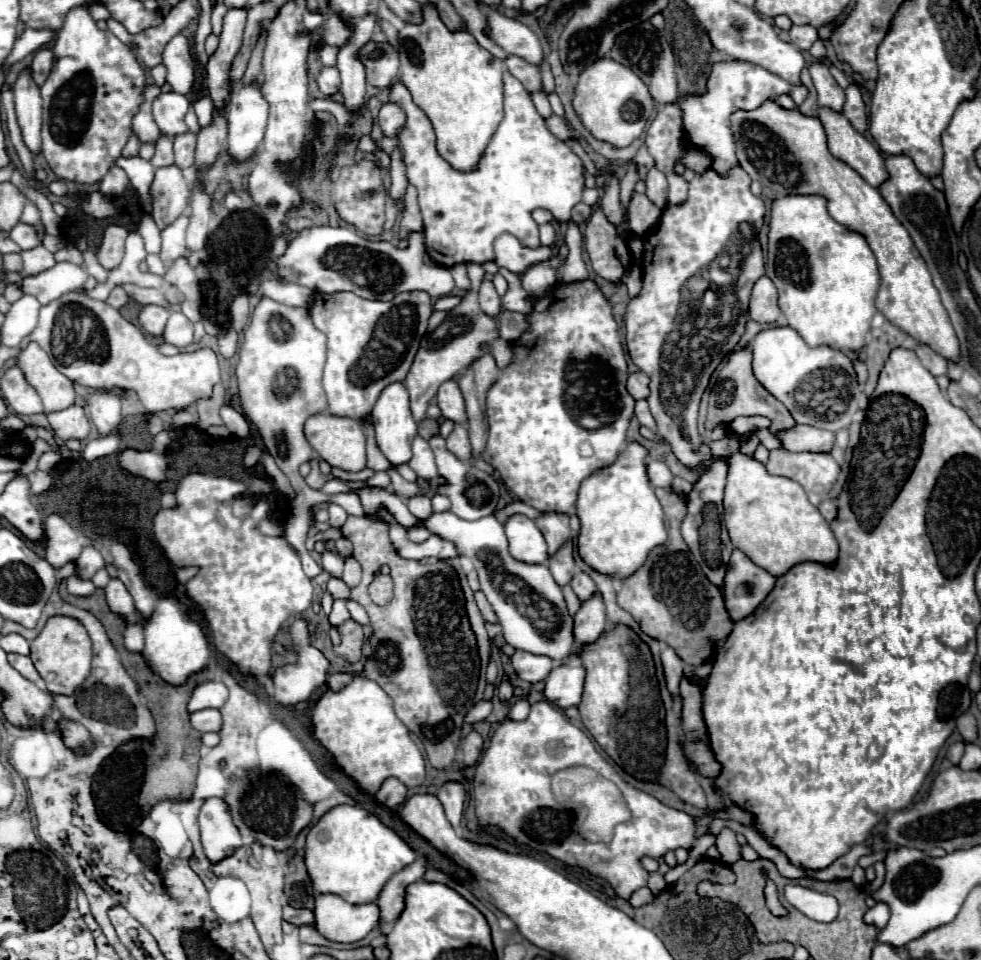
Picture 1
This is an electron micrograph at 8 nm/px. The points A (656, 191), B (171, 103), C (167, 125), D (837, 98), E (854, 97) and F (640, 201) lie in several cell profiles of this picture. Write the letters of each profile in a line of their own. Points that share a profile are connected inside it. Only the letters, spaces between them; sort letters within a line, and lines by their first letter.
A
B C
D
E
F

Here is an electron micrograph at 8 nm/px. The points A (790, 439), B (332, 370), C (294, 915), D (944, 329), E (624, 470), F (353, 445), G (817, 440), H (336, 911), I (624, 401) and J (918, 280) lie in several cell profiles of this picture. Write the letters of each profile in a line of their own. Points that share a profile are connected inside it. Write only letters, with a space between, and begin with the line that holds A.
A G
B
C
D J
E
F
H
I

